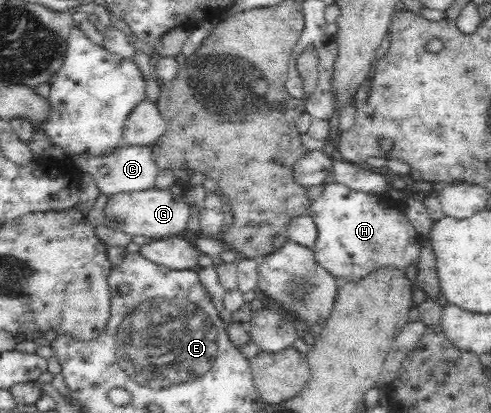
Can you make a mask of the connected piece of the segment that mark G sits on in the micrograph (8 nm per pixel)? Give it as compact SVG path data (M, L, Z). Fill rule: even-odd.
M172 188L116 192L108 194L107 202L103 207L103 226L117 230L129 236L146 236L152 239L175 237L182 230L189 218L189 207L181 196Z

